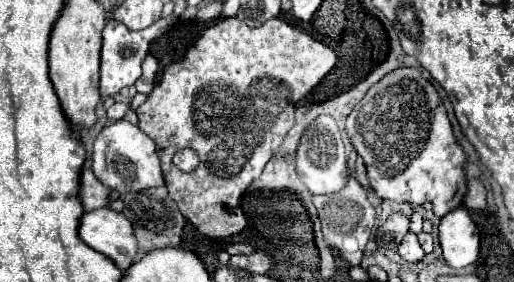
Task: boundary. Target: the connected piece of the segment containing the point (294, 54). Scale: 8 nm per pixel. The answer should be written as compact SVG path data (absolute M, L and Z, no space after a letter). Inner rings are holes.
M233 16L209 26L187 50L183 60L165 66L161 80L153 86L147 100L135 110L139 120L137 126L157 144L169 196L201 234L209 238L239 234L247 224L241 208L241 196L253 190L279 191L277 188L251 188L251 184L261 176L265 164L293 128L297 100L307 96L333 70L335 64L337 54L333 48L281 18L271 18L261 28L249 28ZM183 148L193 148L199 154L201 166L195 172L187 174L173 168L171 158Z

